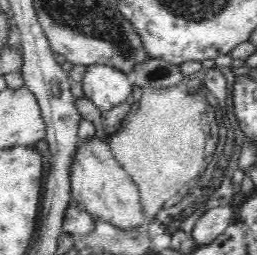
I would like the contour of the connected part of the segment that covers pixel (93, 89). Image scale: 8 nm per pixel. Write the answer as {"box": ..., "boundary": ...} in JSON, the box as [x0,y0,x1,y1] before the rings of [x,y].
{"box":[81,65,136,114],"boundary":[[[104,65],[88,66],[81,82],[84,98],[92,101],[102,114],[112,111],[114,107],[118,107],[122,103],[130,101],[130,97],[136,94],[136,88],[130,84],[126,74]]]}

